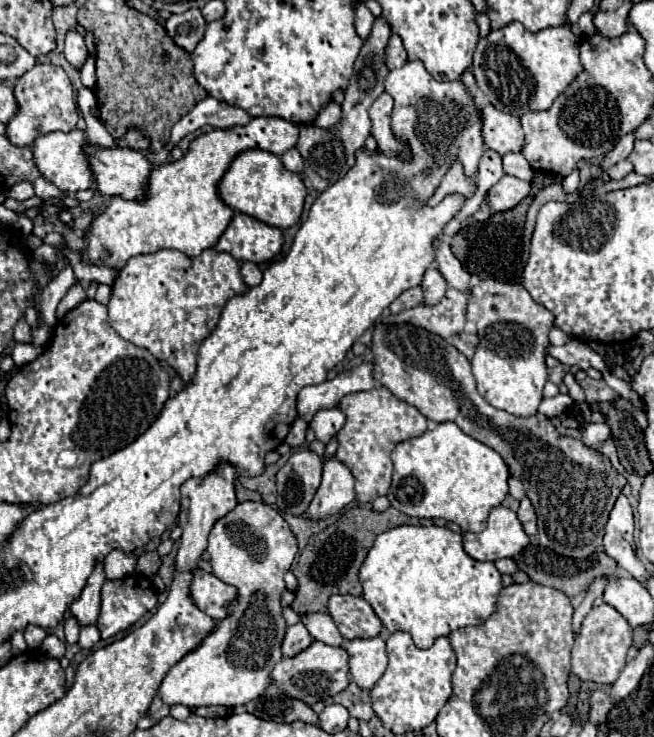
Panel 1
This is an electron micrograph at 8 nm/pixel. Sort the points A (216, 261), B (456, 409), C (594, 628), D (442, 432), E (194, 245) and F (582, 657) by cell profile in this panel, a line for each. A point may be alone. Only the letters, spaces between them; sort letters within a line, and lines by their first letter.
A
B
C F
D
E

